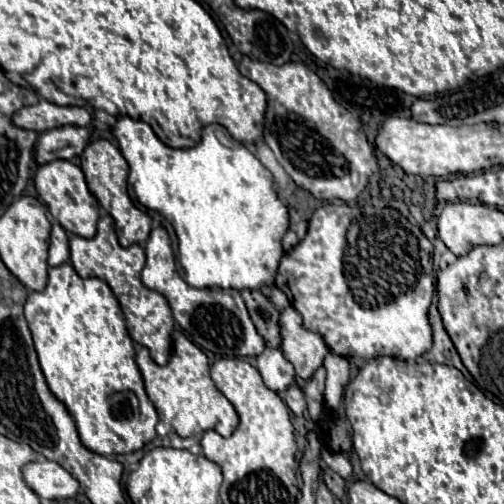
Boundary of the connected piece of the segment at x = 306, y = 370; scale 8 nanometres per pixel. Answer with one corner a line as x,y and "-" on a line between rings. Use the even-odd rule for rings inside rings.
292,307
280,311
280,351
294,365
296,375
310,381
328,355
326,343
318,333
302,329
302,321

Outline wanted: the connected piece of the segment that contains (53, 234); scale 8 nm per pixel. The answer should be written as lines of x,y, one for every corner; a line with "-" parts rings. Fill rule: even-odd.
48,217
52,223
52,231
50,231
50,257
48,257
48,265
56,267
56,265
64,265
70,261
70,251
68,251
68,237
66,231
60,227
60,223
54,217

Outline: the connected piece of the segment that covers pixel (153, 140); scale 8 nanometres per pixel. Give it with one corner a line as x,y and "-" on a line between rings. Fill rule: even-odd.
118,117
118,119
116,119
116,125
114,125
114,129
112,129
112,135
114,135
114,139
118,141
118,149
122,151
124,159
126,159
128,165
130,165
128,193
130,193
132,201
134,201
136,205
142,205
142,207
148,209
148,211
156,211
156,213
166,221
167,224
163,227
167,230
171,240
177,271
188,285
194,285
194,287
200,287
200,289
202,289
202,287
260,289
262,285
272,285
272,283
274,283
274,275
276,275
276,269
278,269
278,261
280,261
280,257
282,257
282,253
284,253
280,239
282,239
284,231
288,229
288,211
286,211
286,207
280,203
280,199
276,197
276,193
274,193
274,189
272,189
272,177
270,177
268,169
254,157
254,153
252,153
246,145
234,141
234,139
230,137
230,133
228,133
222,125
208,125
208,127
204,127
204,131
202,131
202,141
200,141
196,147
192,147
192,149
170,149
168,145
164,145
164,143
154,135
154,131
150,129
150,125
146,125
146,123
142,123
142,121
134,121
134,119
130,119
130,117

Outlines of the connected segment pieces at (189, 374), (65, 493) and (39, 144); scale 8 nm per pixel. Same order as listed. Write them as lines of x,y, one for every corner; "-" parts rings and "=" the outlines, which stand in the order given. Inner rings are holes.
179,330
173,332
172,340
174,355
171,355
170,361
164,367
152,361
146,347
140,347
136,353
136,363
142,377
146,379
146,393
152,399
160,419
170,423
180,437
202,435
208,429
214,429
222,437
232,435
238,425
238,415
232,403
212,383
208,357
=
30,461
24,465
22,475
26,485
44,499
72,499
78,491
78,481
56,461
=
66,125
62,129
40,133
34,147
34,159
38,165
46,165
54,159
74,159
84,151
88,139
90,139
88,127
78,129

